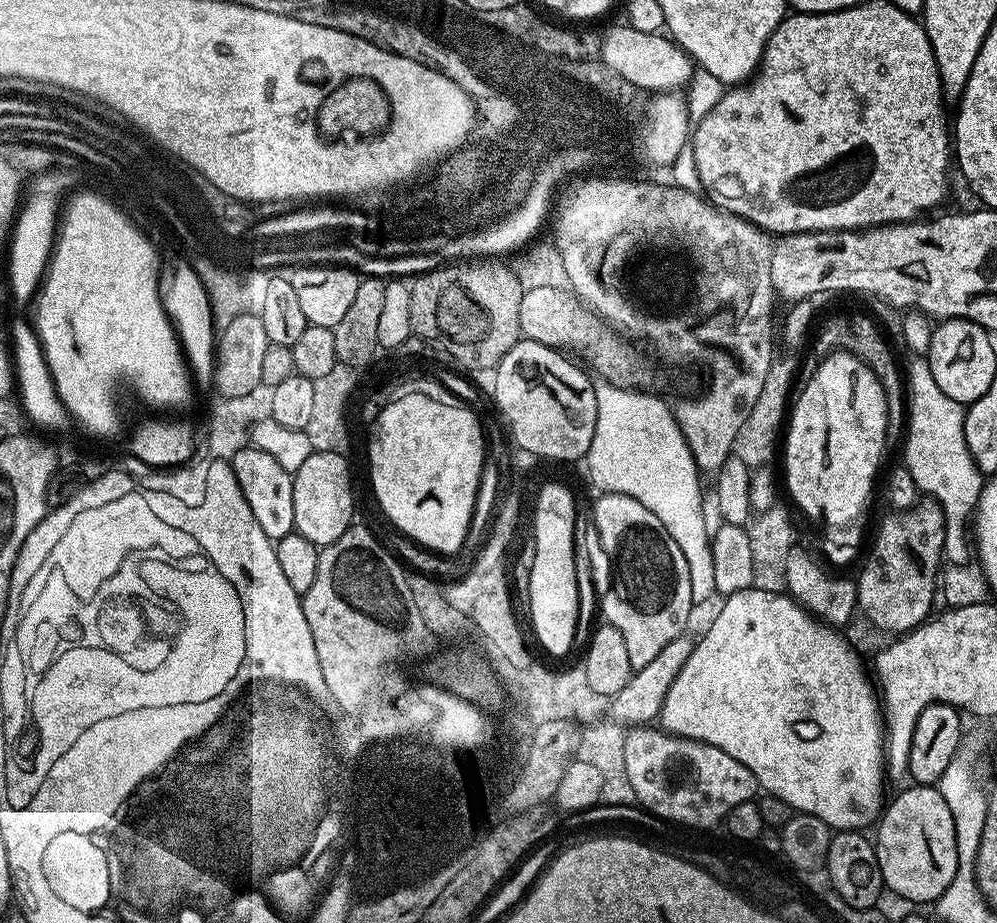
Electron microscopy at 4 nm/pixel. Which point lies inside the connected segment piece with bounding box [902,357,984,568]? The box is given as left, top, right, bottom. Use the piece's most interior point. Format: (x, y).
(935, 453)

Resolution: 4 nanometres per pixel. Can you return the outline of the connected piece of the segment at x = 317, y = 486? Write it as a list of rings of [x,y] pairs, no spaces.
[[[317,452],[298,466],[292,478],[294,486],[295,531],[302,533],[317,546],[333,544],[346,529],[353,527],[352,476],[348,473],[345,457],[338,452]]]

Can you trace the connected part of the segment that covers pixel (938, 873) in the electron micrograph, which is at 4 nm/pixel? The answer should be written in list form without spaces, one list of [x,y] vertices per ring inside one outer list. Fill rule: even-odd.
[[[911,786],[900,792],[892,800],[892,805],[883,809],[879,817],[880,829],[874,835],[876,857],[882,870],[882,878],[887,891],[902,894],[902,898],[919,902],[929,900],[935,902],[954,882],[954,874],[958,870],[958,846],[954,834],[954,818],[950,814],[950,806],[946,806],[946,798],[942,798],[939,787]]]

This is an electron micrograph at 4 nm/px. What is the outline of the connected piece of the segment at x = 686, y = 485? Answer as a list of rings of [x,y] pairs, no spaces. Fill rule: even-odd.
[[[596,384],[596,397],[598,398],[598,422],[594,426],[594,442],[590,446],[586,463],[588,463],[588,476],[592,479],[592,484],[601,493],[617,492],[618,494],[626,494],[632,496],[638,502],[642,502],[642,506],[646,506],[646,510],[650,510],[650,514],[654,514],[658,518],[658,522],[662,522],[662,526],[666,526],[666,530],[670,534],[670,538],[674,538],[674,542],[678,542],[678,550],[682,550],[682,554],[686,554],[686,566],[690,566],[690,594],[692,595],[693,604],[703,602],[705,598],[717,595],[714,586],[714,556],[712,555],[712,542],[710,539],[710,527],[704,521],[704,508],[700,505],[700,479],[701,473],[696,467],[694,458],[690,454],[690,448],[684,441],[684,435],[680,432],[680,427],[676,424],[675,418],[672,416],[671,409],[667,403],[664,404],[656,396],[647,396],[644,392],[631,392],[628,388],[619,388],[616,384]]]

